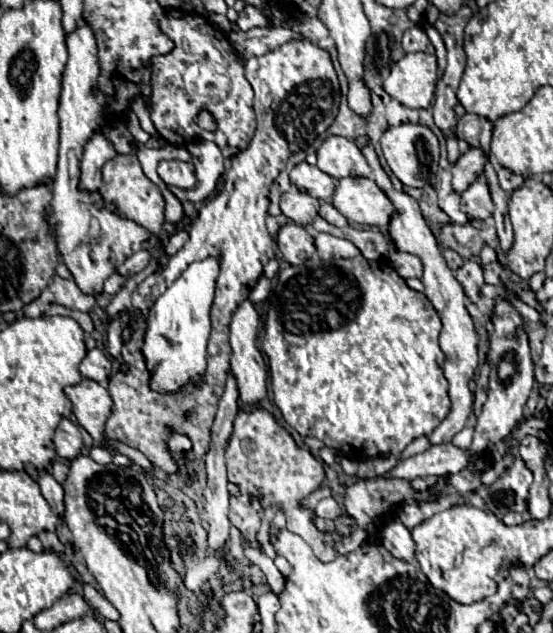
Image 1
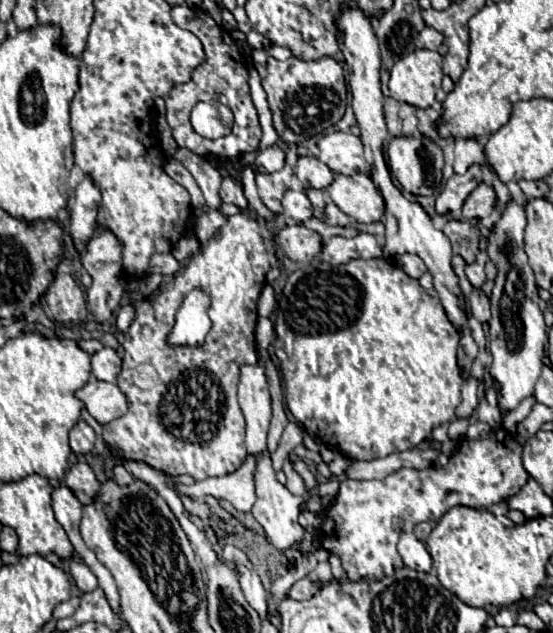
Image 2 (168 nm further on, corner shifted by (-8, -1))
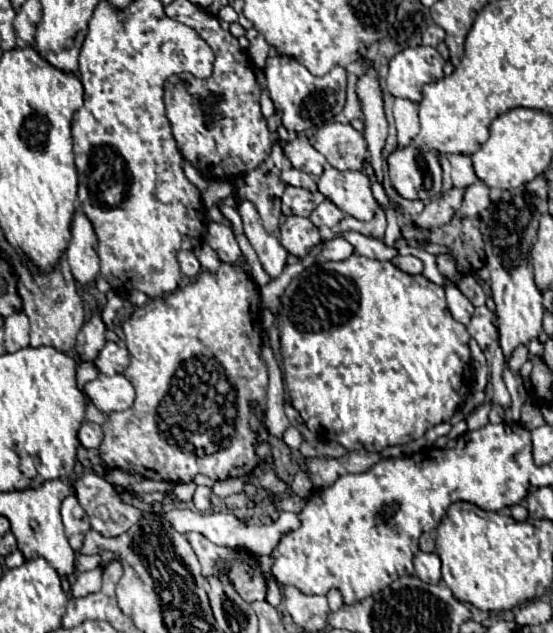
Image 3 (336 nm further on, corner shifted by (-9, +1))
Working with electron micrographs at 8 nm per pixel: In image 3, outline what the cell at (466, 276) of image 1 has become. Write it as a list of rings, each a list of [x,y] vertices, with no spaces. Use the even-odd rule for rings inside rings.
[[[477,306],[469,324],[469,334],[479,342],[479,346],[485,350],[489,344],[497,340],[497,328],[493,324],[493,312],[487,306]]]

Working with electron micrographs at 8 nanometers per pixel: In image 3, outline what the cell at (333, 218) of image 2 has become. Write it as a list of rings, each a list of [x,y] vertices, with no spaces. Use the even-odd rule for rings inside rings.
[[[323,200],[313,212],[311,212],[311,222],[315,226],[337,226],[337,222],[341,222],[341,218],[345,218],[345,212],[341,212],[333,202],[329,200]]]

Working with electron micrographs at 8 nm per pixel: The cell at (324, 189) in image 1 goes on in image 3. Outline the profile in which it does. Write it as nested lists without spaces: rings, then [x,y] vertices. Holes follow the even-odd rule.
[[[291,140],[285,144],[285,156],[291,160],[293,168],[303,170],[313,176],[321,176],[325,170],[325,158],[303,140]]]

